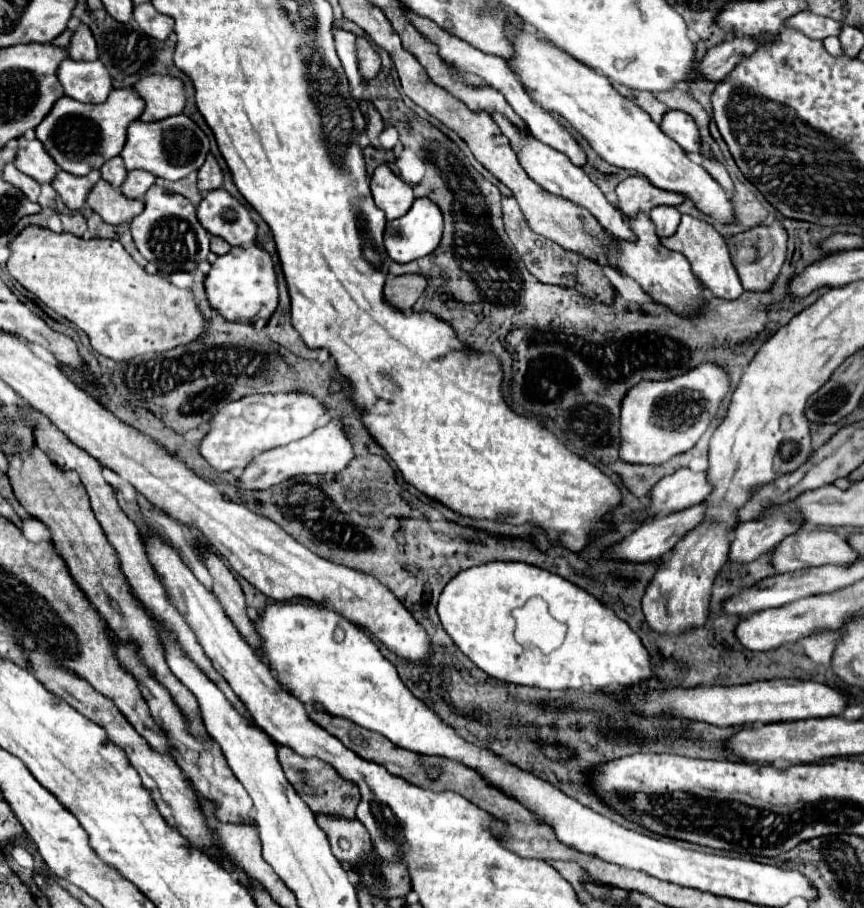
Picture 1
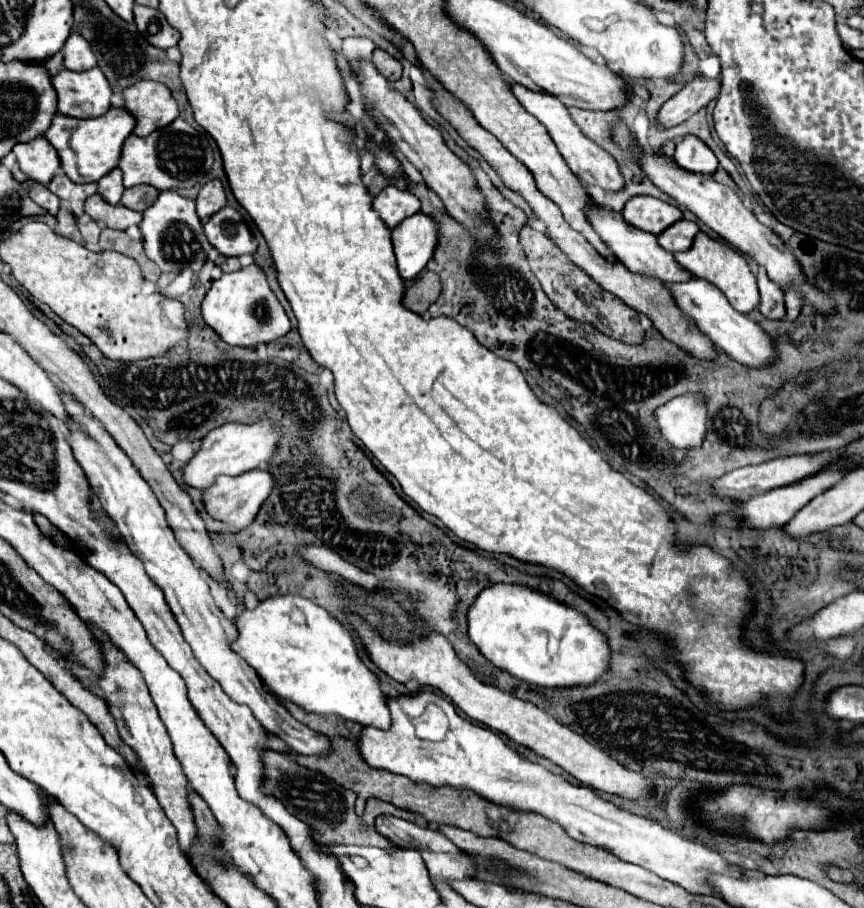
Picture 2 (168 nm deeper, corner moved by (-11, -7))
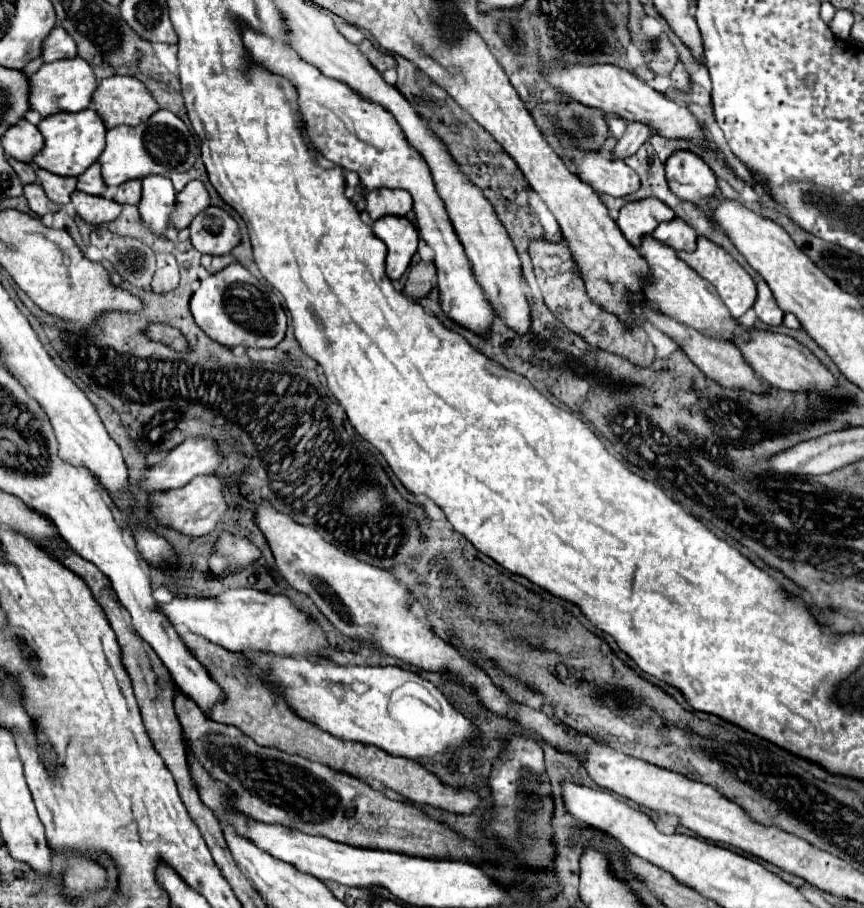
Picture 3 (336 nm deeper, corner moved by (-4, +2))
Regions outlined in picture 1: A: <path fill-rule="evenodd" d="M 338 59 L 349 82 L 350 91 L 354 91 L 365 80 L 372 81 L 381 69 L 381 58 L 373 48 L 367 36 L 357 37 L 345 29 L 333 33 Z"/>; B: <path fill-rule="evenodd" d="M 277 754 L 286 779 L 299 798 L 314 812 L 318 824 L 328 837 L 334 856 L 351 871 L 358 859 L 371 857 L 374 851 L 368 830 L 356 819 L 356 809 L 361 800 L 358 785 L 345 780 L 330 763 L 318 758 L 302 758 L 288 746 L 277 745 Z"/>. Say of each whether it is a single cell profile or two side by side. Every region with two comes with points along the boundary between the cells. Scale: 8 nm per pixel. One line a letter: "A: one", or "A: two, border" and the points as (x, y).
A: two, border (357, 37), (355, 41), (357, 63), (359, 72), (364, 79)
B: two, border (315, 815), (320, 813), (327, 816), (344, 817), (348, 820), (355, 819)

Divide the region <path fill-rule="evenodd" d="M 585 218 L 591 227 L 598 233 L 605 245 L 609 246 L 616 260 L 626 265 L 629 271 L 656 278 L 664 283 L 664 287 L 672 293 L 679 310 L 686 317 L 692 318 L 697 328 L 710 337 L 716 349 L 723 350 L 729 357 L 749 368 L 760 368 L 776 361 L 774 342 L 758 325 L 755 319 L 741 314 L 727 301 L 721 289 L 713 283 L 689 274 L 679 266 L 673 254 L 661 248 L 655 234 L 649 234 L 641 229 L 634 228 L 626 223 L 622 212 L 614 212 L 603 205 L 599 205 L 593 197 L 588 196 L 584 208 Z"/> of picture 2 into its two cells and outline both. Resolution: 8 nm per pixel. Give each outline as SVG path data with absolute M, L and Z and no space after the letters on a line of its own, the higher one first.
M588 196L584 212L587 222L598 233L598 236L601 237L605 245L609 246L616 260L626 265L629 271L656 278L664 284L665 282L688 281L690 274L679 266L672 253L661 248L657 236L641 231L641 229L634 228L630 223L626 223L622 212L614 212L614 210L607 209L607 207L599 205L590 196Z
M690 274L688 281L665 282L664 287L672 293L679 310L686 317L692 318L697 328L710 337L716 349L723 350L729 357L749 368L760 368L776 361L774 342L758 325L755 319L746 314L741 314L727 301L721 289L713 283Z

